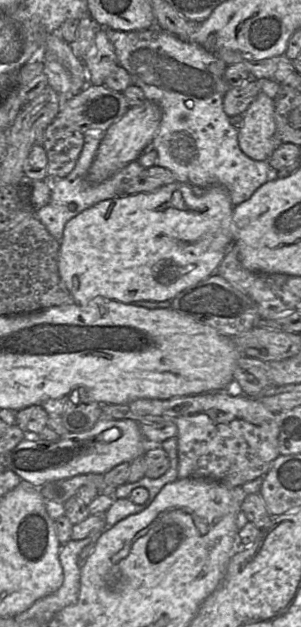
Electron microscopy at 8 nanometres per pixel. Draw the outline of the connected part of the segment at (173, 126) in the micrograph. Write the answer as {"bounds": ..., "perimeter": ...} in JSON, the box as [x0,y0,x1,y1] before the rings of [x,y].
{"bounds":[105,28,271,206],"perimeter":[[[105,28],[116,53],[117,61],[131,76],[133,84],[140,87],[145,97],[156,103],[162,112],[159,129],[151,146],[157,151],[156,166],[169,169],[177,181],[197,187],[222,186],[235,206],[248,200],[264,183],[268,182],[271,166],[266,161],[256,161],[243,153],[238,143],[238,130],[223,110],[223,98],[229,90],[225,81],[227,64],[202,46],[184,41],[160,28],[118,31]]]}

